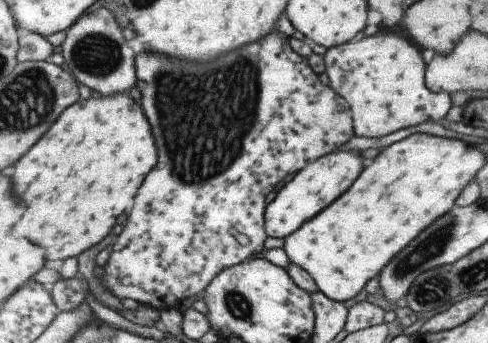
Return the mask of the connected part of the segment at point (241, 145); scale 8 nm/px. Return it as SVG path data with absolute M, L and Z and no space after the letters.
M273 30L268 35L264 35L262 39L248 43L236 51L230 51L228 55L222 55L220 59L214 59L208 63L192 63L192 65L182 63L180 69L176 67L176 63L172 59L162 59L154 53L140 51L134 55L135 87L140 93L140 106L146 115L148 125L150 125L152 137L154 137L158 161L152 167L152 171L148 171L142 185L138 187L134 205L132 205L130 213L127 212L126 223L117 229L109 257L101 267L101 285L110 295L114 295L119 300L132 299L139 304L146 304L157 310L165 310L175 307L185 298L200 293L220 271L242 263L262 251L262 243L267 237L263 230L265 196L271 193L286 175L292 175L308 163L316 161L318 157L336 151L340 145L344 145L353 136L350 109L348 109L347 103L332 87L323 85L319 81L318 75L308 67L307 59L292 51L288 44L288 38L284 33Z

